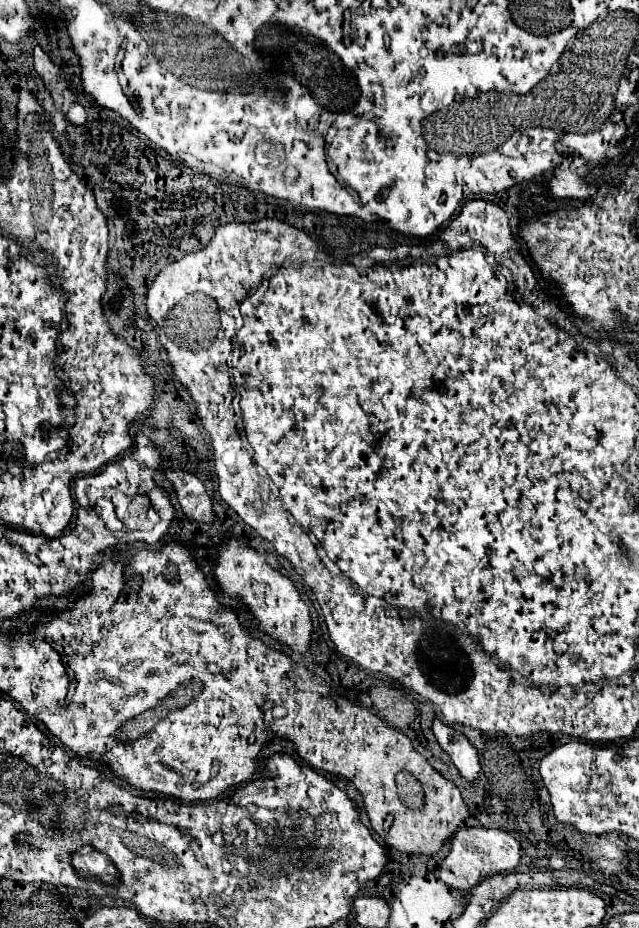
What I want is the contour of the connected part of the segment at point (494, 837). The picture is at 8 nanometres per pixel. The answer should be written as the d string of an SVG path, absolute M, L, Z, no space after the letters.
M462 827L454 833L450 853L440 865L440 879L454 889L472 889L484 877L514 871L520 863L520 843L506 831L484 827Z

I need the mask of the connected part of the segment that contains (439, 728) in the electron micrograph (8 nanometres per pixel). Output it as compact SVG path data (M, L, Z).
M440 719L432 721L432 733L438 739L440 747L450 755L460 775L468 781L476 779L480 773L480 763L478 763L478 751L470 745L470 741L460 731L444 725Z

